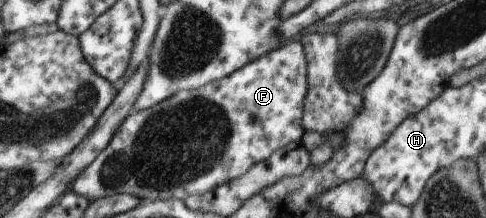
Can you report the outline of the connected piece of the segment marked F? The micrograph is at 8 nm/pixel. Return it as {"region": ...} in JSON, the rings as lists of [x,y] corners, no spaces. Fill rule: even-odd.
{"region":[[[288,42],[221,80],[196,90],[181,90],[147,110],[132,111],[110,145],[75,178],[72,192],[90,202],[116,193],[133,194],[144,202],[169,198],[185,201],[191,194],[205,194],[215,186],[239,178],[255,164],[267,160],[275,150],[289,142],[302,140],[303,104],[308,90],[307,68],[302,44]]]}

